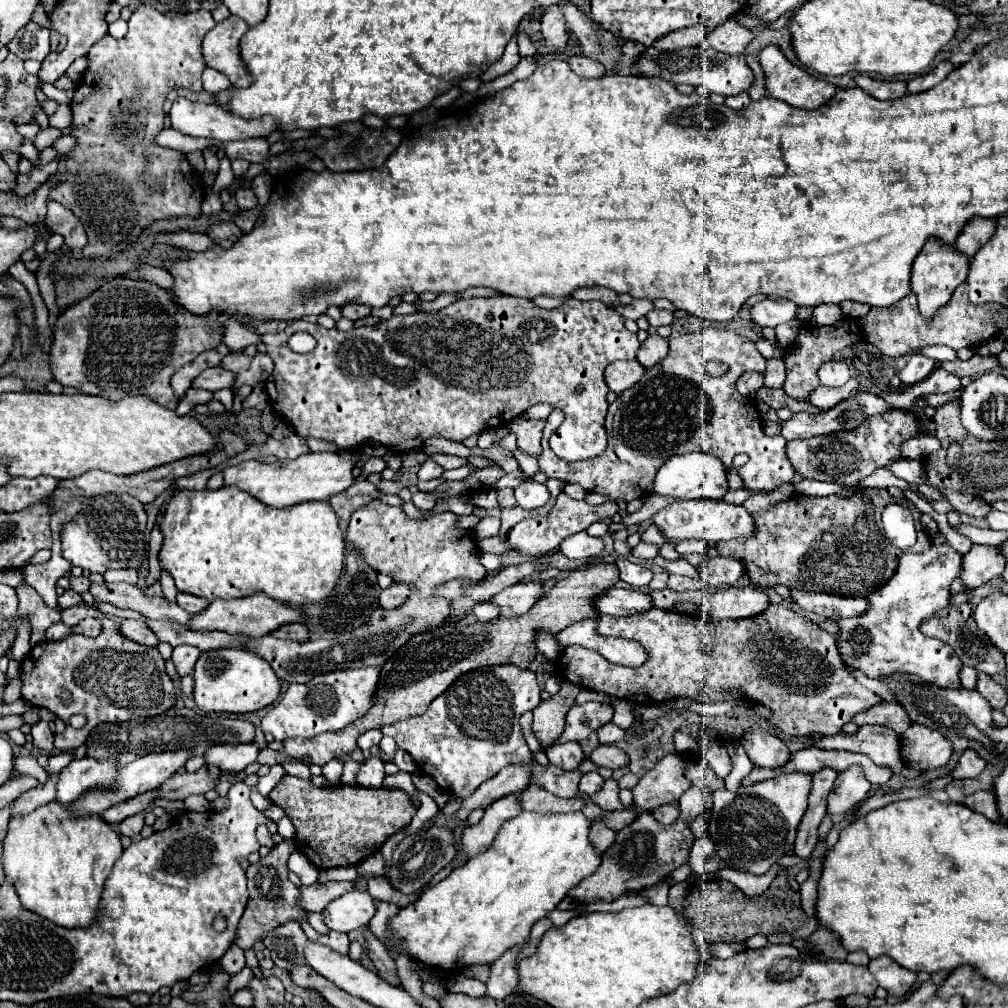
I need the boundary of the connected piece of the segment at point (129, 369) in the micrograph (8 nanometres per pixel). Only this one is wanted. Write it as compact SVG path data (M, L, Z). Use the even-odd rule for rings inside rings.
M114 279L104 283L86 299L68 307L56 321L54 341L50 349L50 371L54 381L62 387L74 387L86 395L100 395L106 399L124 399L134 395L148 395L168 409L178 407L178 397L170 387L170 377L186 363L194 361L202 351L218 347L224 327L210 315L192 315L170 301L170 293L148 281Z

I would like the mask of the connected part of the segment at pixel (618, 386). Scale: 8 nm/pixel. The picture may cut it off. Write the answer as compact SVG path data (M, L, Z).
M634 359L634 361L614 361L612 365L606 367L606 383L610 391L622 393L624 389L632 387L642 375L644 367Z

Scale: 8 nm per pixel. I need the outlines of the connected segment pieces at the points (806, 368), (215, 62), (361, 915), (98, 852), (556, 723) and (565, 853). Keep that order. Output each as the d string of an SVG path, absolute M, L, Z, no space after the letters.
M843 317L836 325L822 327L822 329L802 329L800 335L796 337L796 347L792 349L792 353L788 357L784 357L786 361L786 383L784 383L784 391L798 399L798 401L808 401L810 393L820 385L818 381L818 369L822 363L830 361L832 355L836 351L841 350L846 345L852 345L861 340L861 332L858 323L849 317Z
M228 17L206 33L202 41L202 53L206 65L224 73L234 87L248 87L252 77L240 61L240 39L248 31L248 25L240 17Z
M352 891L352 893L344 893L344 897L338 897L336 901L330 901L324 907L322 917L326 927L330 927L332 931L348 933L366 927L368 921L374 917L374 913L376 913L376 905L370 893Z
M58 801L48 803L46 807L34 809L24 817L12 817L8 825L8 835L4 839L4 873L14 883L16 893L22 905L48 921L74 929L86 927L92 923L98 911L100 895L104 891L104 881L110 875L114 861L122 855L120 835L100 817L72 817L68 807L60 805Z
M562 683L562 689L556 695L552 695L548 701L542 701L534 709L532 731L536 733L536 737L542 745L550 745L552 741L556 741L562 735L564 723L566 723L566 713L574 705L574 699L580 693L580 689L582 689L580 685Z
M522 811L518 817L504 823L488 851L472 857L466 865L454 869L446 879L422 891L414 903L402 907L388 921L388 931L394 941L392 945L396 947L396 943L402 941L402 951L410 959L424 961L424 965L438 967L440 971L458 971L458 963L460 967L482 963L490 965L510 947L520 945L528 937L532 925L556 909L556 905L566 897L566 891L596 871L600 865L600 855L592 849L588 833L590 821L582 811L564 815L538 815L532 811Z

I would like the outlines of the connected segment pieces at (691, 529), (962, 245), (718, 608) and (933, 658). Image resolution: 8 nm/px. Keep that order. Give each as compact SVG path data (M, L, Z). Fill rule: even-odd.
M712 499L674 501L654 515L654 523L666 535L664 549L674 545L674 541L680 541L680 539L702 539L706 543L718 543L726 539L754 535L754 519L752 515L748 515L748 511L742 505L730 505L724 501L712 501Z
M976 217L976 219L968 221L968 225L964 225L964 229L962 229L960 237L956 239L954 247L960 253L964 253L968 259L972 259L976 255L976 251L984 243L988 243L994 229L996 229L996 219L980 219L980 217Z
M728 587L710 595L708 607L714 617L756 617L770 607L770 597L756 587Z
M932 543L924 553L906 551L894 577L868 597L870 609L860 617L838 621L842 631L838 639L842 661L872 679L892 673L916 673L922 681L938 687L960 687L958 671L962 661L950 645L926 637L920 631L920 623L934 615L934 607L950 605L950 583L960 575L962 557L954 547L938 543Z

